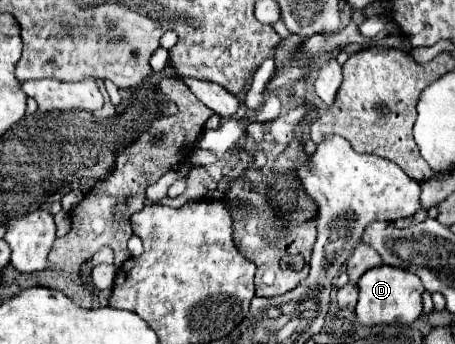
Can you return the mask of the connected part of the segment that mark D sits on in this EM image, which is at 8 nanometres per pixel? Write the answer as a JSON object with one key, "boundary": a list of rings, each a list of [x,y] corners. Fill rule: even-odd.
{"boundary":[[[379,265],[369,269],[359,279],[359,301],[355,307],[357,319],[363,325],[411,325],[421,315],[421,295],[425,287],[421,279],[405,269]]]}

